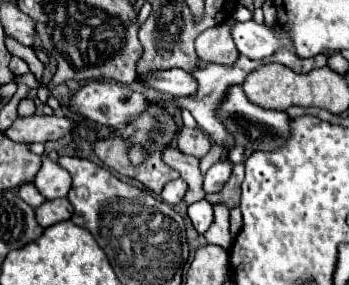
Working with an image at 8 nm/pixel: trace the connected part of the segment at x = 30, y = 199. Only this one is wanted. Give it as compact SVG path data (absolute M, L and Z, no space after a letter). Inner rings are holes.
M25 183L25 185L21 185L21 187L19 187L19 197L21 197L27 205L31 205L33 209L39 207L39 205L45 201L45 197L37 191L37 187L35 187L33 183Z

